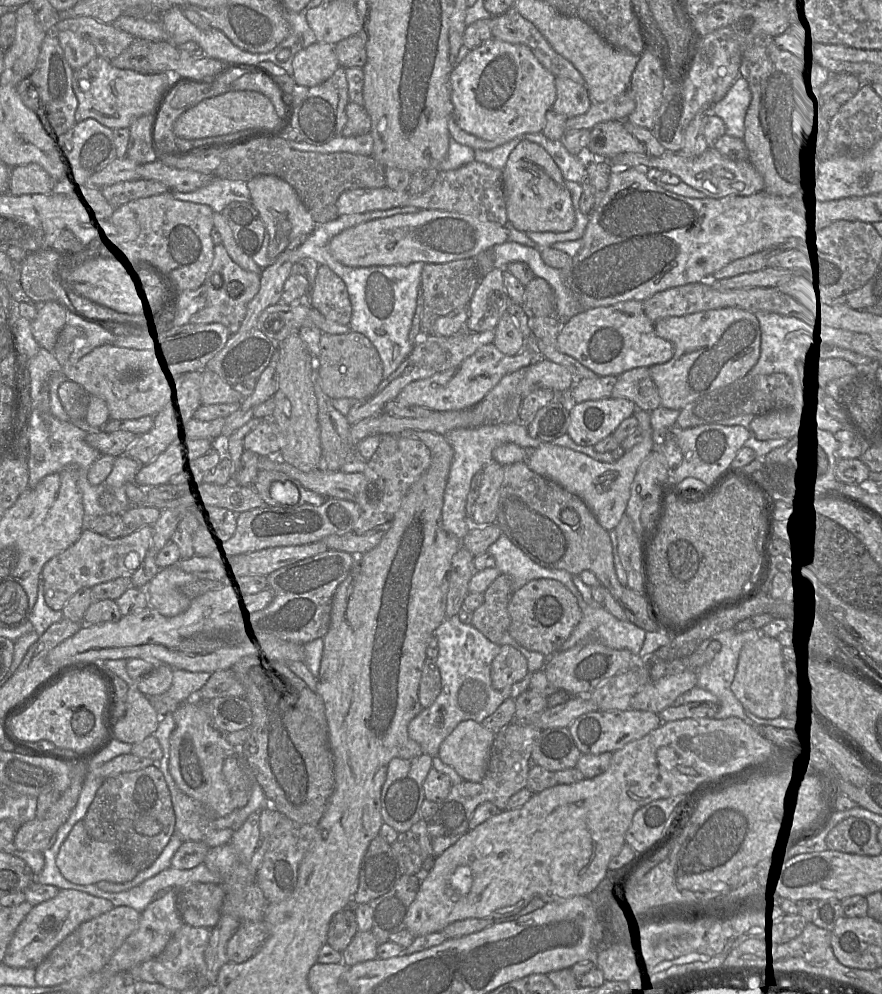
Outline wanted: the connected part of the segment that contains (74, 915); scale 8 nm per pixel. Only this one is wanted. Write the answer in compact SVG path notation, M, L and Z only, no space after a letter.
M61 889L54 898L32 907L16 928L2 962L13 968L35 969L81 923L113 908L113 903L108 899L78 890Z

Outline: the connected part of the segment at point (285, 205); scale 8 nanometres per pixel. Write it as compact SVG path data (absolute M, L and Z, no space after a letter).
M258 175L247 184L251 203L257 209L270 236L268 257L271 260L275 260L294 239L308 236L316 228L317 224L294 188L283 179L274 175Z

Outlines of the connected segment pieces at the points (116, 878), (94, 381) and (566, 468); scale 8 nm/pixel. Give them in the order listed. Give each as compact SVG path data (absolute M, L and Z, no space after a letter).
M83 820L73 826L61 845L56 857L56 865L68 881L80 885L96 884L102 880L115 883L128 882L138 873L112 844L90 838Z
M65 325L53 350L55 358L63 364L62 373L67 380L77 383L88 395L96 396L106 403L110 419L131 420L156 414L184 378L169 373L149 359L143 351L119 348L110 344L99 345L77 362L64 365L64 359L72 351L70 343L78 336L78 328Z
M637 409L633 415L638 419L637 428L643 432L644 439L630 450L625 451L613 463L594 460L584 453L556 445L553 442L541 442L535 449L529 450L527 459L529 468L581 498L606 531L615 530L626 514L637 470L649 454L657 448L658 440L660 440L652 429L650 412Z

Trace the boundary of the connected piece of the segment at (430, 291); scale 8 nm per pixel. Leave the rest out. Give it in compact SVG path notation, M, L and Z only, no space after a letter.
M472 258L440 264L425 263L421 273L423 290L422 336L432 334L432 327L439 317L445 316L459 307L468 306L481 277L476 262Z

